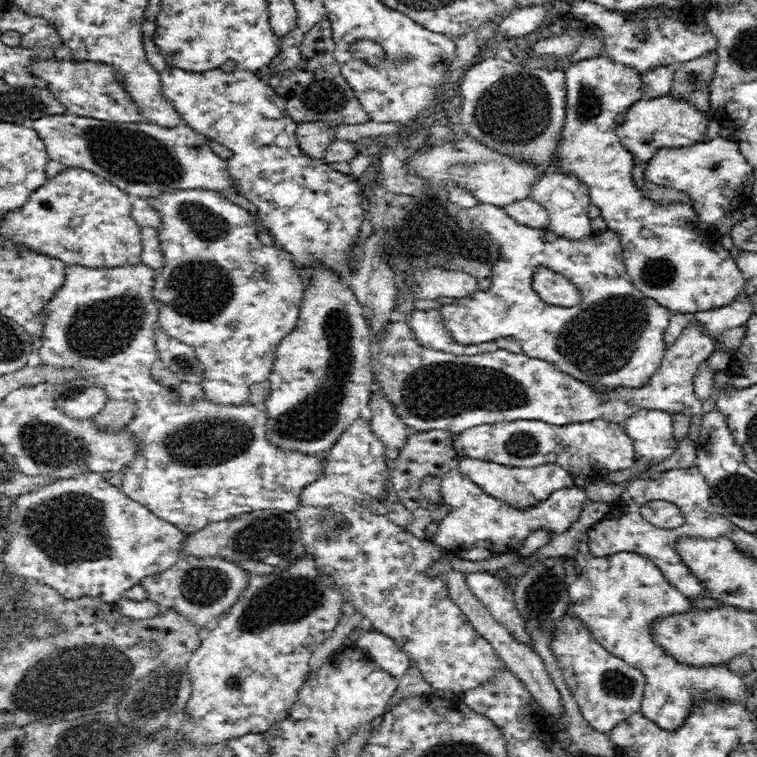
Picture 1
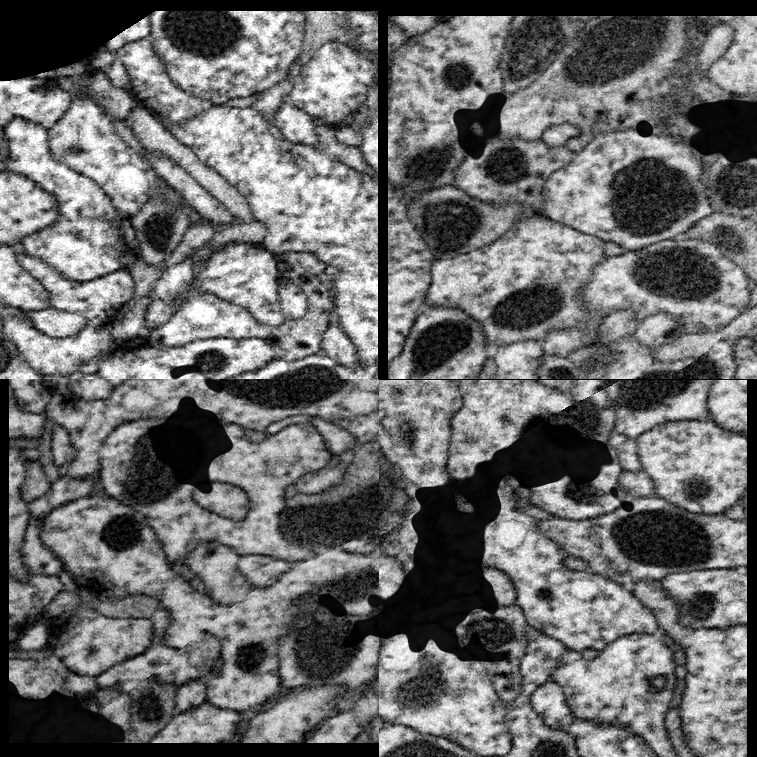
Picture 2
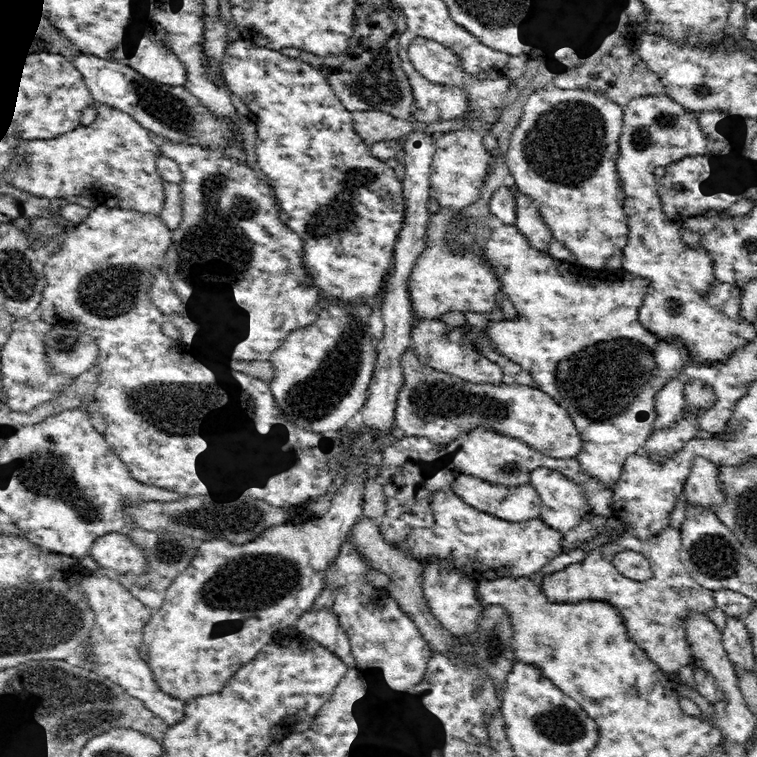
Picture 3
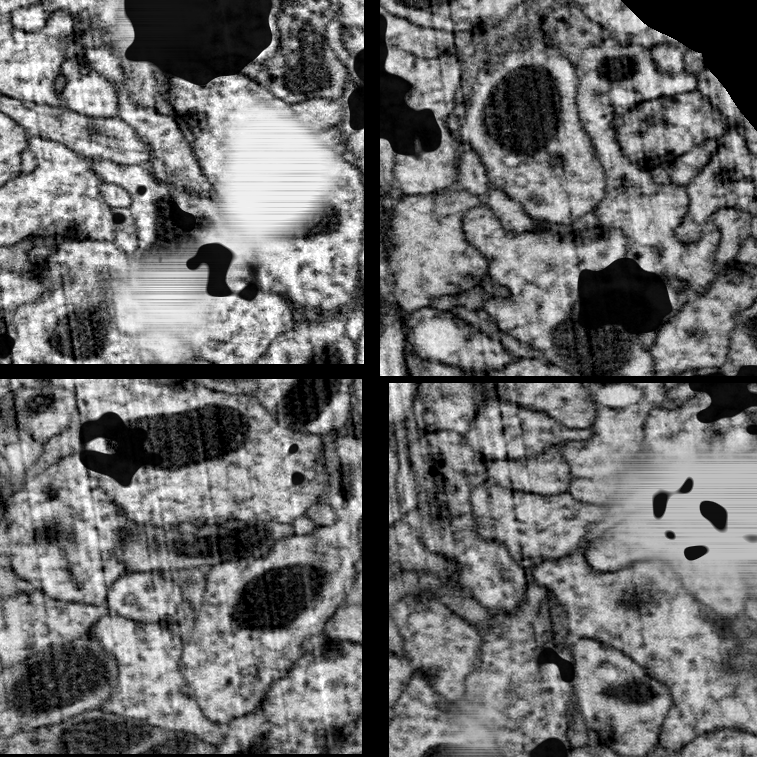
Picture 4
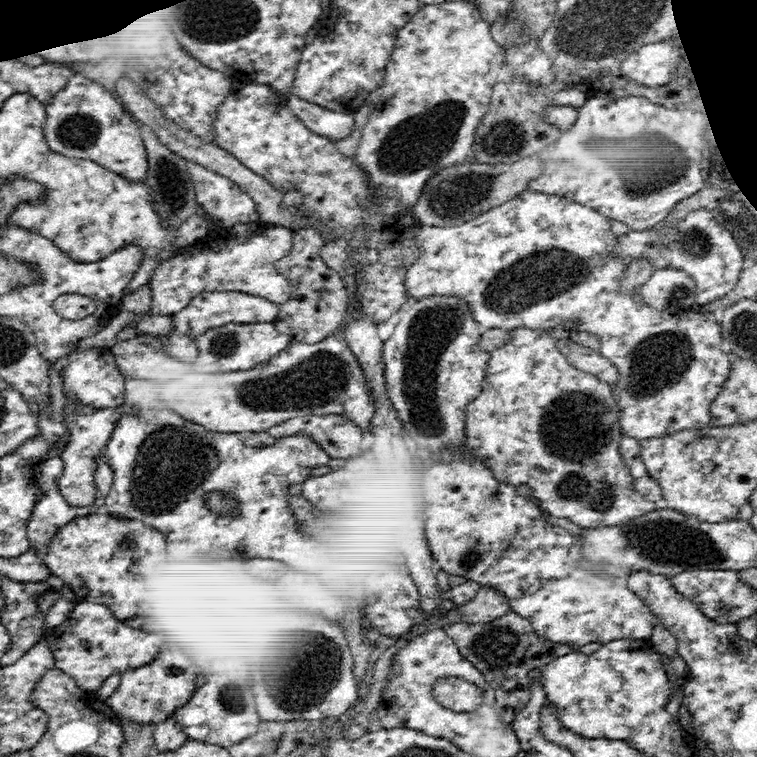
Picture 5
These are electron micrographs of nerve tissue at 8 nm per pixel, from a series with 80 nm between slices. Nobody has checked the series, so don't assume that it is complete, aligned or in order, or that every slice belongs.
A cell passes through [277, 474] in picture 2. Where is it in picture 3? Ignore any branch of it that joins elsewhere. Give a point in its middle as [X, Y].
[576, 330]

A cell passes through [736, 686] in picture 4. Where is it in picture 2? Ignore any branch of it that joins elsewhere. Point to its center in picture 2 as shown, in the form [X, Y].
[89, 240]

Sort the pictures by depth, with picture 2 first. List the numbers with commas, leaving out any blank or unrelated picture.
2, 1, 5, 3, 4

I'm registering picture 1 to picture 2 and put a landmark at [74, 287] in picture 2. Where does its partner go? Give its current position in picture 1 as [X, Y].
[641, 545]

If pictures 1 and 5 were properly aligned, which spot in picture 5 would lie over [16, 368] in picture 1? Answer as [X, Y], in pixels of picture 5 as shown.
[735, 310]

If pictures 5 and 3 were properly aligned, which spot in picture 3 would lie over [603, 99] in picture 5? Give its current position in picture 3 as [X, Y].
[63, 549]

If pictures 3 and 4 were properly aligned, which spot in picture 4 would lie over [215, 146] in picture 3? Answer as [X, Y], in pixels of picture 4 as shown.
[161, 164]

